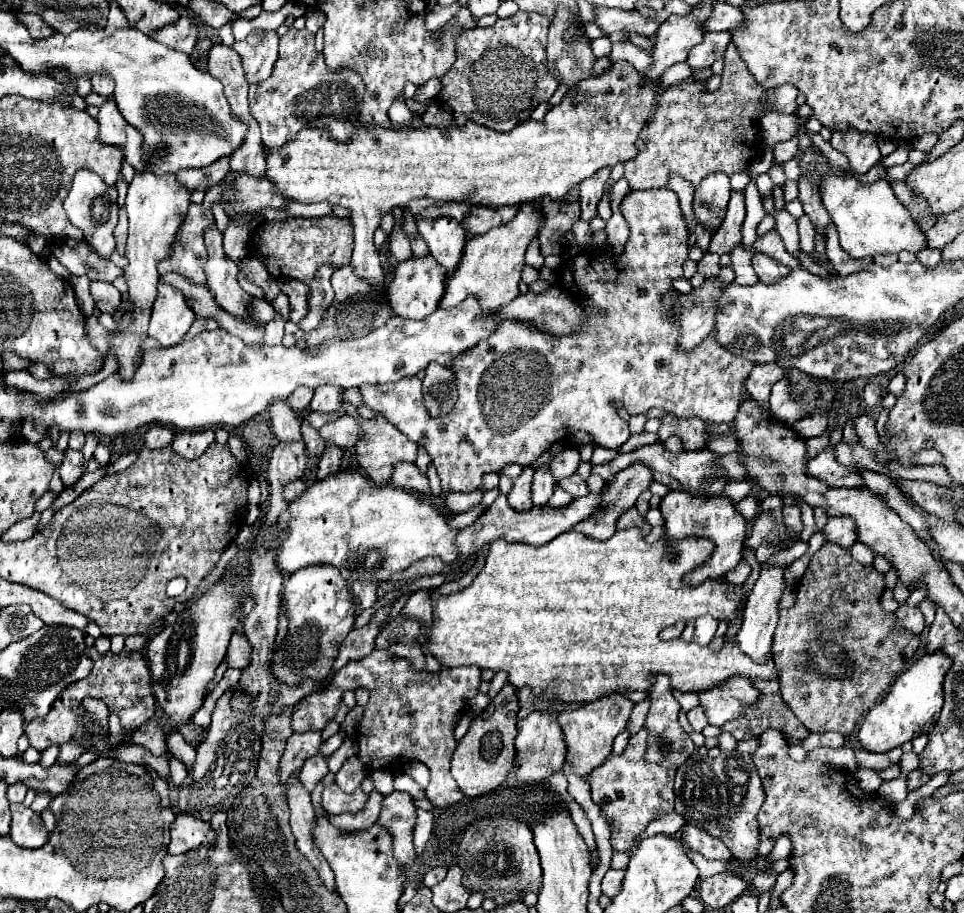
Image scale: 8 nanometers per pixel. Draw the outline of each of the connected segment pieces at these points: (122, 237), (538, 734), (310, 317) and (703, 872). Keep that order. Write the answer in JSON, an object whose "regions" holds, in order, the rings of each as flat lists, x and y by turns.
{"regions":[[[125,208,119,210,118,226,114,230,114,238,116,238,116,250,124,256,128,238,128,217]],[[534,710,516,724,516,780,520,784,536,784,546,780,552,772,560,770,566,756,566,742,562,728,558,726,558,712]],[[324,264,324,266,318,268,318,272,314,276,314,282,310,284,308,314,300,322,300,330,312,332,320,324,320,320,322,320,326,308,330,306,330,302,334,300,332,298,332,286,330,286,330,278,332,278,332,272,334,270,336,268,334,266,328,266,328,264]],[[689,850,688,857,692,858,692,862,698,866,700,870,700,880,706,880,718,872,726,872,726,870,736,870,740,868,740,864,736,860,732,860,730,864,728,862,716,862,716,860,706,860,702,854,694,852,694,850]]]}

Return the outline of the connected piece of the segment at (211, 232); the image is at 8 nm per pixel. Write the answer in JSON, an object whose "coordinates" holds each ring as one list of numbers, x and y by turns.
{"coordinates":[[210,226,204,232,204,242,208,248,208,262,204,266,208,288,212,290,216,302,230,314,238,318,248,318,246,306,250,302,250,294,246,294,238,280,238,266,234,260,230,260,222,250,222,232,218,232,216,226]]}

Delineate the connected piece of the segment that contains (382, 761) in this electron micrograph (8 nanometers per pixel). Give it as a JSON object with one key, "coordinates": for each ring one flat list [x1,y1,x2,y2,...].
{"coordinates":[[376,648,366,658,358,662,348,662,342,670,338,670,326,692,302,698,294,706,292,730,322,730,324,724,334,718,342,694,350,690,350,686,347,686,349,681,356,682,356,686,368,688,370,702,366,704,366,712,362,716,356,738,360,746,358,758,372,770,386,768,392,760,424,762,432,774,428,786,428,800,436,808,444,808,464,798,464,794,456,786,456,780,450,776,452,752,458,744,454,740,454,726,458,712,462,712,468,700,478,694,478,686,482,682,480,674,482,670,478,670,478,666,442,666,438,672,414,670,408,658,398,658,390,654,390,650]]}

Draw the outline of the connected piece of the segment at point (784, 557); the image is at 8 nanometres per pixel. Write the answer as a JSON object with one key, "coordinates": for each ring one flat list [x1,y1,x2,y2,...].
{"coordinates":[[796,542,796,544,792,544,790,548,786,548,786,550,782,550,782,552,778,552,778,554,774,554,770,560,768,560,768,564,782,564,782,566,790,566,794,560,798,560,800,556,804,556,808,552,808,542]]}

